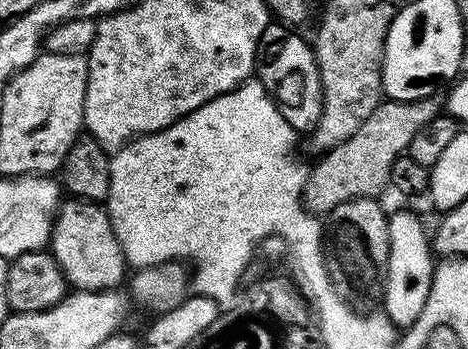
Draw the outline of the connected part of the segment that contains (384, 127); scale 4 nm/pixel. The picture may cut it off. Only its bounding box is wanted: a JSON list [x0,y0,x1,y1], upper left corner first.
[304,97,444,212]

